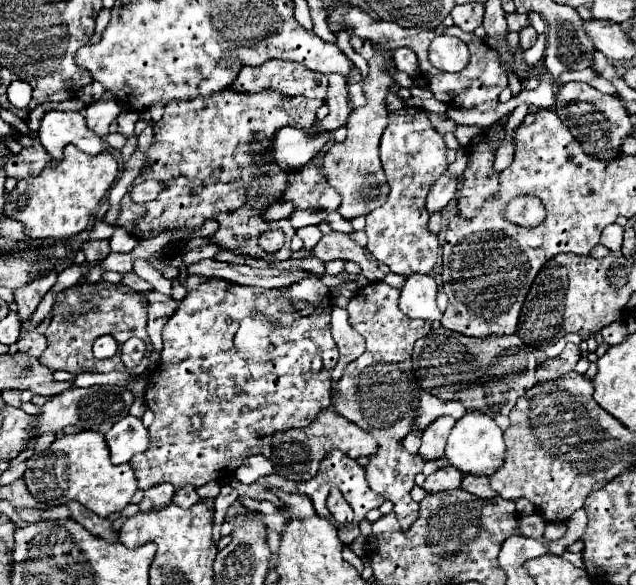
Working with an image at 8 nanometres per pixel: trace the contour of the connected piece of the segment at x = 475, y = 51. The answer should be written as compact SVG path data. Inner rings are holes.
M460 33L462 41L468 45L470 49L470 63L468 67L464 67L460 73L444 73L436 67L432 67L426 59L426 47L418 47L416 49L416 55L418 55L418 61L420 61L420 73L422 73L422 79L426 81L428 89L434 93L436 99L448 103L448 105L454 105L454 107L460 107L460 109L476 109L476 111L492 111L498 107L498 95L500 91L508 85L508 77L506 77L506 71L502 69L500 65L500 59L498 59L498 53L494 49L490 49L482 39L478 39L474 33Z

